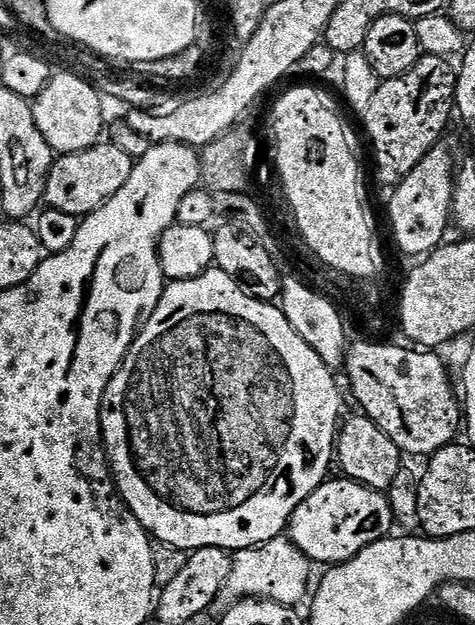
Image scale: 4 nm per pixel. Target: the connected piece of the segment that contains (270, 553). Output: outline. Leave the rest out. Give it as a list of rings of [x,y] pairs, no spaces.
[[[274,538],[261,544],[259,548],[241,548],[232,556],[232,569],[226,588],[236,598],[259,598],[296,606],[304,596],[303,590],[296,587],[307,582],[308,567],[308,557],[302,554],[302,550],[298,550],[298,546],[291,539]]]

